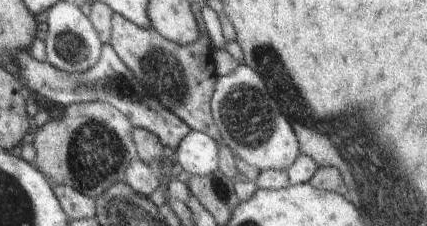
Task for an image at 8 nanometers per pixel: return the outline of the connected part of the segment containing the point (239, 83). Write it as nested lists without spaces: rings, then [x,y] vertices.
[[[241,64],[229,75],[219,76],[212,108],[214,109],[214,122],[222,135],[223,144],[234,153],[236,158],[244,159],[249,165],[258,167],[259,171],[286,170],[301,154],[293,126],[279,109],[275,99],[271,101],[271,93],[267,93],[267,87],[261,75],[247,64]]]

